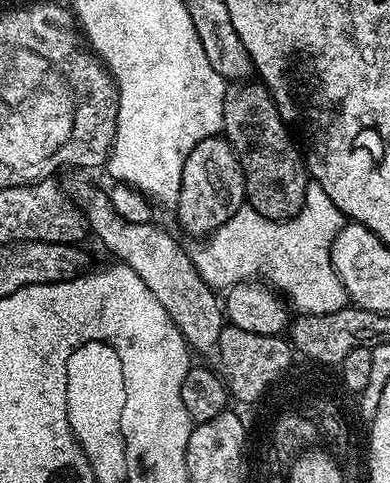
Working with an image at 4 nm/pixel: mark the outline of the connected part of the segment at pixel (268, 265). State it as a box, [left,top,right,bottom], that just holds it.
[191,182,346,315]

